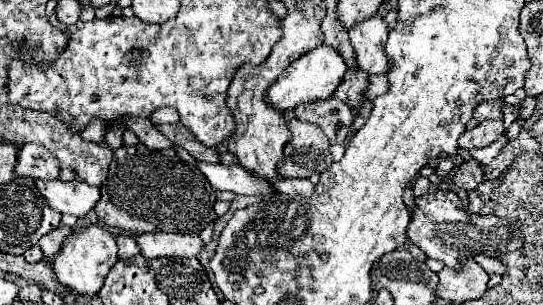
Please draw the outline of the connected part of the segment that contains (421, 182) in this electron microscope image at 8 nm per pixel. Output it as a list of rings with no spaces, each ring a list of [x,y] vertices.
[[[419,176],[416,179],[415,184],[413,183],[413,192],[416,198],[434,192],[438,187],[431,183],[427,178]]]

